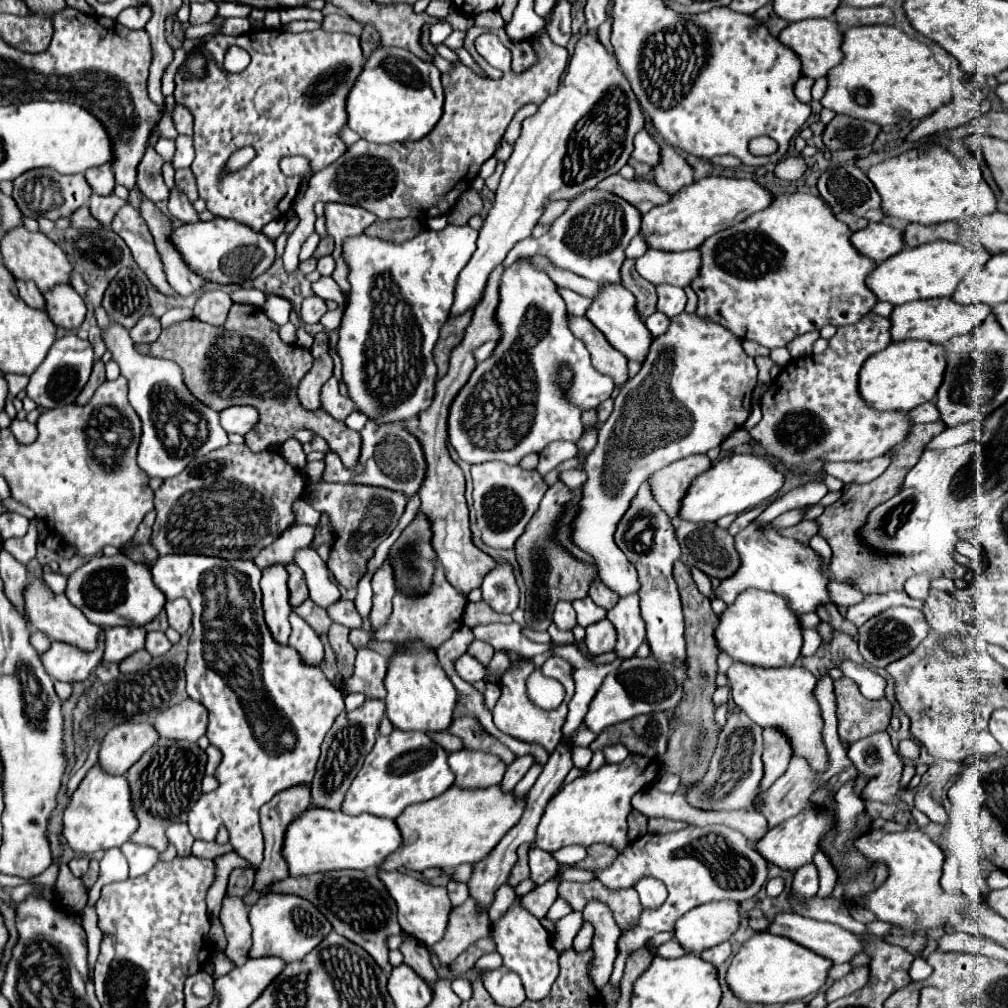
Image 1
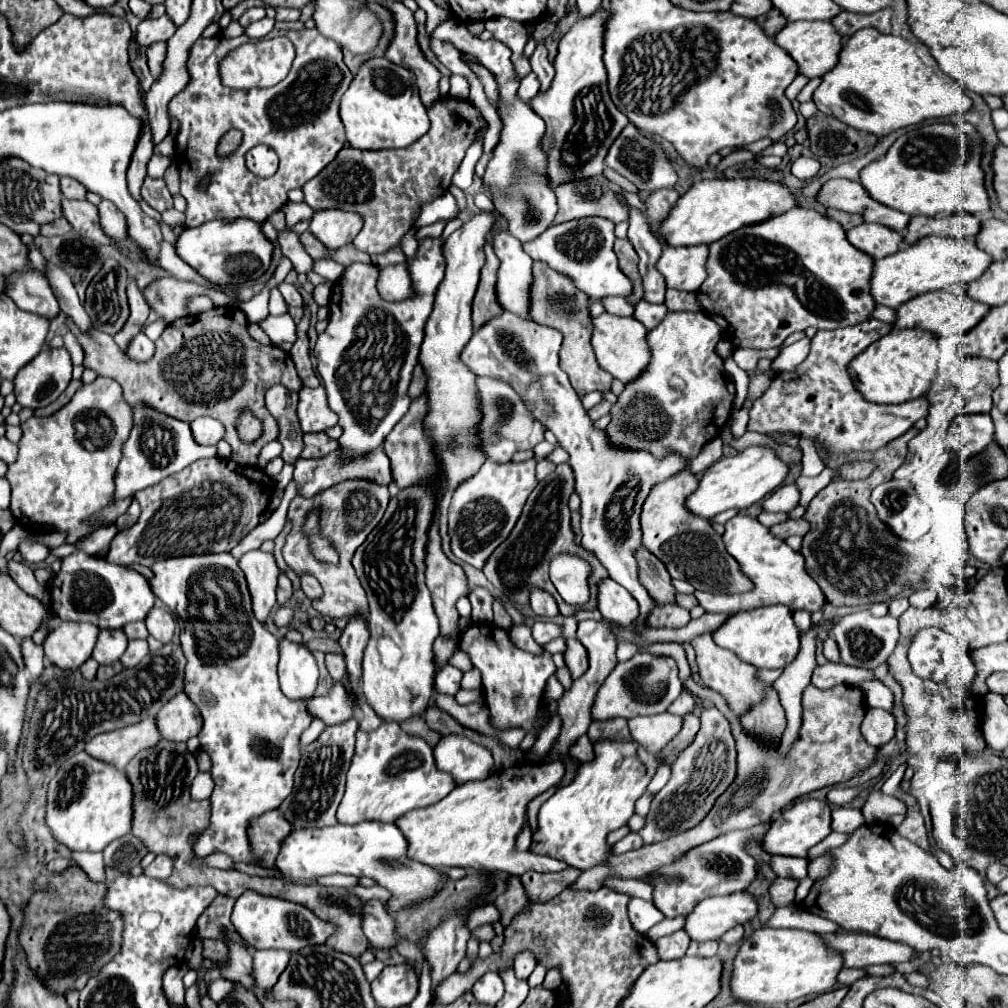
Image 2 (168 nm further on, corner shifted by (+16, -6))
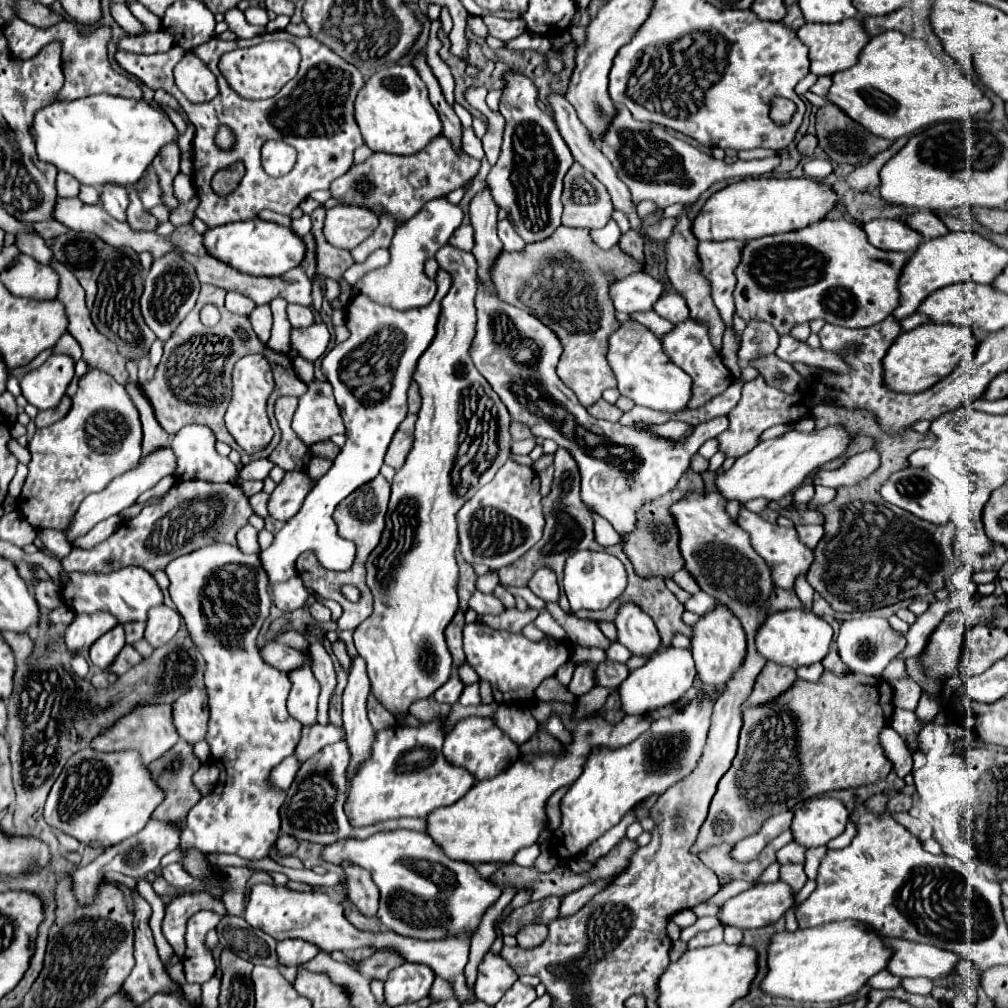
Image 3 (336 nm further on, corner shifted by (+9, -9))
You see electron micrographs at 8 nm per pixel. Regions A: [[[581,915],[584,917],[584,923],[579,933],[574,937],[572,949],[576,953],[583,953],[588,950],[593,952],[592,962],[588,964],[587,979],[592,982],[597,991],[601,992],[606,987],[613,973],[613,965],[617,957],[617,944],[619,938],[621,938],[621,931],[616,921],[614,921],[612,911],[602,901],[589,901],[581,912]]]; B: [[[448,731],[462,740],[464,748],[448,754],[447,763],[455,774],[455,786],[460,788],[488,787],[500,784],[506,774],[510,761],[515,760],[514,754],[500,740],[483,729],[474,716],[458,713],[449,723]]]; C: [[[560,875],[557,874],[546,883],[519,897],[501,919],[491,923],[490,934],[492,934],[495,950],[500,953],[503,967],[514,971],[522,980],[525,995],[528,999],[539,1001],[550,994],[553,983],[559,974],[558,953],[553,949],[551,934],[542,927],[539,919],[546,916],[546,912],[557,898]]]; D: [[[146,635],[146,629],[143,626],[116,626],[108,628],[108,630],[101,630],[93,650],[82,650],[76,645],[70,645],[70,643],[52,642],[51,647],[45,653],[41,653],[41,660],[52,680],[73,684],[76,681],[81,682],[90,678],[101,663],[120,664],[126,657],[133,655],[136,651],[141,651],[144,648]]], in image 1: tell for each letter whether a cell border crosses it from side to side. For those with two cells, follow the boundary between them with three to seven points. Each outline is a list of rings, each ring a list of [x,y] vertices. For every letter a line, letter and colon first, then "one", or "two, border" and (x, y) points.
A: two, border (584, 922), (587, 921), (593, 928), (593, 935), (590, 941), (591, 949)
B: two, border (464, 748), (483, 749), (492, 752), (499, 755), (507, 763)
C: two, border (518, 901), (526, 911), (529, 911), (538, 920)
D: two, border (105, 630), (104, 646), (103, 662)

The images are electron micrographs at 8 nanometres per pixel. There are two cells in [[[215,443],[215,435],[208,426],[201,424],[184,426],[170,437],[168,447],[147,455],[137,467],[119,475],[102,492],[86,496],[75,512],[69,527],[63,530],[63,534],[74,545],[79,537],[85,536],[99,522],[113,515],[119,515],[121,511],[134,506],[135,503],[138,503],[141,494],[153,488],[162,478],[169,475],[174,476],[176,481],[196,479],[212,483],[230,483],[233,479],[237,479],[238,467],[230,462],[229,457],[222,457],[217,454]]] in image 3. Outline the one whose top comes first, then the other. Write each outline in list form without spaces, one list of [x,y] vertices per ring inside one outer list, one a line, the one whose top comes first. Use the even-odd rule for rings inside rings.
[[[189,424],[177,431],[170,437],[168,447],[174,451],[176,458],[176,470],[172,476],[176,481],[186,481],[190,479],[201,480],[212,483],[230,483],[238,478],[239,469],[229,457],[222,457],[215,451],[216,438],[208,426],[201,424]]]
[[[171,447],[156,450],[147,455],[145,459],[140,461],[137,467],[112,480],[105,490],[86,496],[83,502],[81,502],[77,512],[75,512],[69,527],[63,530],[63,534],[65,534],[67,540],[74,545],[79,537],[85,536],[85,534],[90,532],[99,522],[113,515],[119,515],[121,511],[125,511],[127,508],[134,506],[135,503],[138,503],[141,494],[153,488],[162,478],[173,475],[174,470],[176,470],[176,465],[176,458]]]

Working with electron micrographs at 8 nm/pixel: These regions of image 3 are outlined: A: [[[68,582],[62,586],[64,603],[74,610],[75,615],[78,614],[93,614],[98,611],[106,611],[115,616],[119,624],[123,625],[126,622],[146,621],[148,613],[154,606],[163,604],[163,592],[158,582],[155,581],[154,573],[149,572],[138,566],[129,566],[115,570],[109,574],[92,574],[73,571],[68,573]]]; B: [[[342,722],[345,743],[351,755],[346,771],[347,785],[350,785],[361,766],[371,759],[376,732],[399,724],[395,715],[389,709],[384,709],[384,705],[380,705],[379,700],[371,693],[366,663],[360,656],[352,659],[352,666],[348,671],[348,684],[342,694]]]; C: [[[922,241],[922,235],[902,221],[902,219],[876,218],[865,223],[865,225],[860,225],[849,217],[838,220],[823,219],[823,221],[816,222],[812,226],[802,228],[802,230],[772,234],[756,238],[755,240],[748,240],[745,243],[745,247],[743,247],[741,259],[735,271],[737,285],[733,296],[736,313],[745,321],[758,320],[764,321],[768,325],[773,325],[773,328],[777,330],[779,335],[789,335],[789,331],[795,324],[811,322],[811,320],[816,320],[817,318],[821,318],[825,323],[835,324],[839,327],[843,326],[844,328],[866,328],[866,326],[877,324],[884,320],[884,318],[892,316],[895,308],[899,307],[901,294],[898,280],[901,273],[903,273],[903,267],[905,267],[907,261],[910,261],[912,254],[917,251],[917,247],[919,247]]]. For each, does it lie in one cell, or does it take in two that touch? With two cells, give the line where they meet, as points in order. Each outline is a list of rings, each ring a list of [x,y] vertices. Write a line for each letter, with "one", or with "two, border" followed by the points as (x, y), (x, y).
A: one
B: two, border (370, 691), (367, 694), (365, 703), (367, 717), (376, 731)
C: two, border (862, 225), (867, 240), (872, 245), (880, 249), (908, 252), (911, 255)

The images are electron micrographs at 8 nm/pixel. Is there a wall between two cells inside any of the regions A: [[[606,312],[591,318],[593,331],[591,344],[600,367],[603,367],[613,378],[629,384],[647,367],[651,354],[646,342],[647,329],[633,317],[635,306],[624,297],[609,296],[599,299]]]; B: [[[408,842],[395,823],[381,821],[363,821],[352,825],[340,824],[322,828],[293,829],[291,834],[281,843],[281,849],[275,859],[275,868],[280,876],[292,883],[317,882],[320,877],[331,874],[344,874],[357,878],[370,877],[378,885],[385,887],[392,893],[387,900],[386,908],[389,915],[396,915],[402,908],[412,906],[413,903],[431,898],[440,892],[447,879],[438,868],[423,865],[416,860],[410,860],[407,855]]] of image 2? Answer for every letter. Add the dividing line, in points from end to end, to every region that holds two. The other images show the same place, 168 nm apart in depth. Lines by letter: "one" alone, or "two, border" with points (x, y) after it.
A: two, border (606, 312), (619, 315), (632, 317)
B: one

